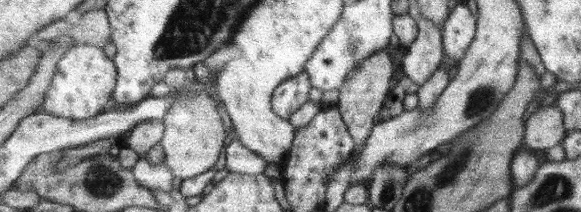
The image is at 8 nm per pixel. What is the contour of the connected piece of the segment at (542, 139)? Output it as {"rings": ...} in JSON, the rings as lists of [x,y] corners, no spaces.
{"rings":[[[547,99],[523,125],[524,146],[535,151],[560,144],[565,134],[562,122],[562,113]]]}

